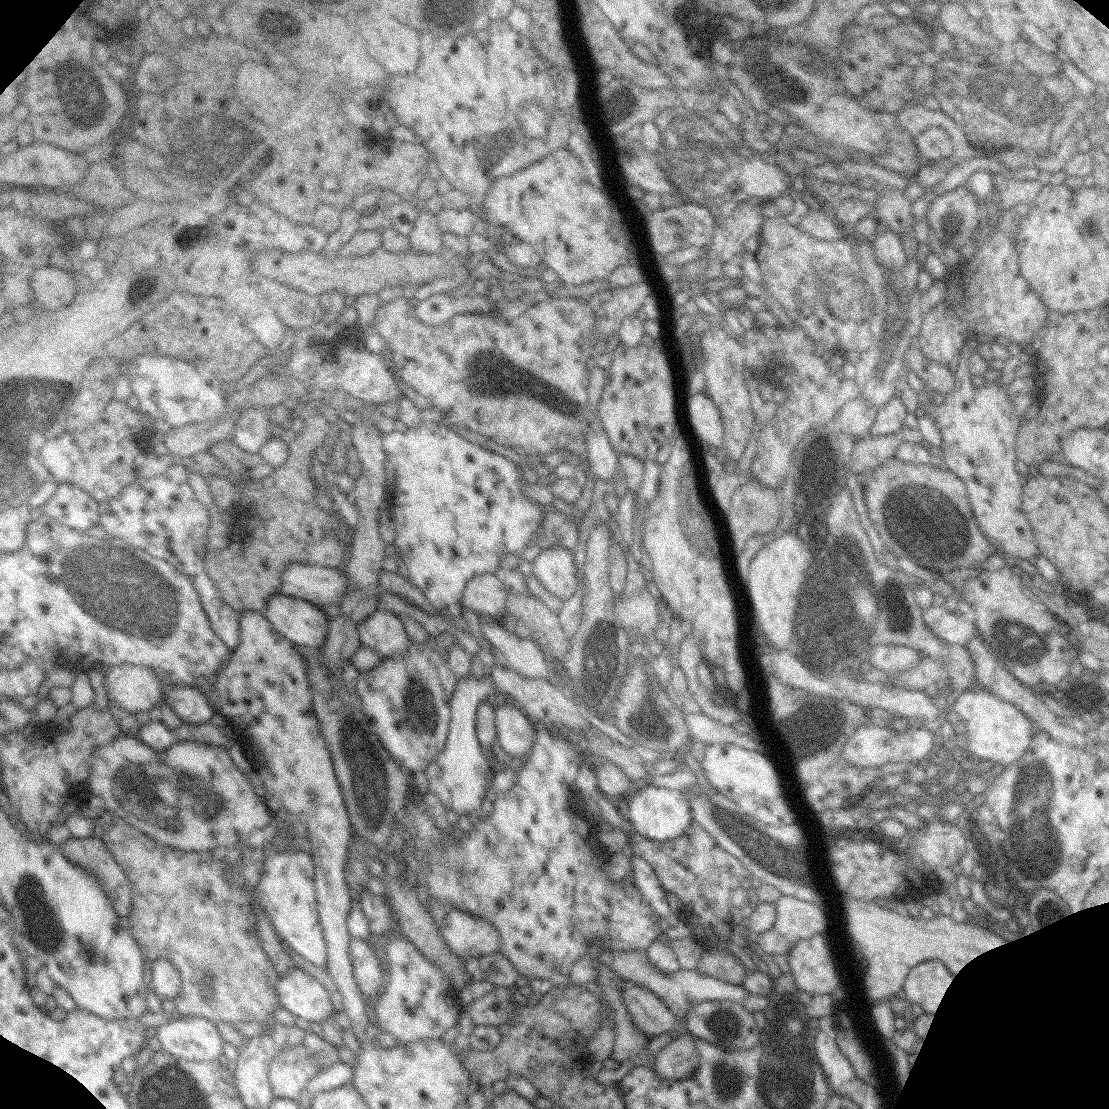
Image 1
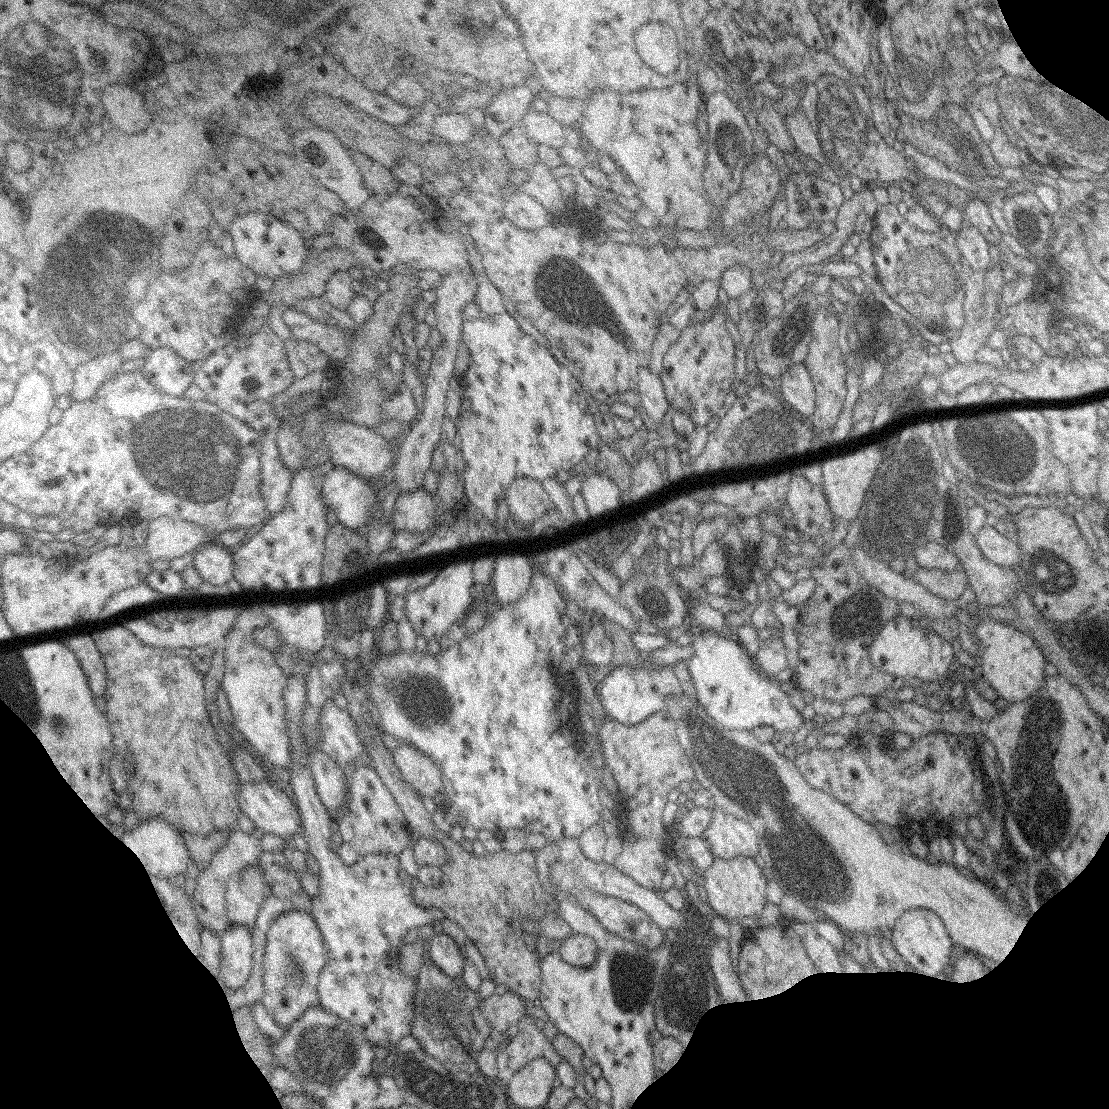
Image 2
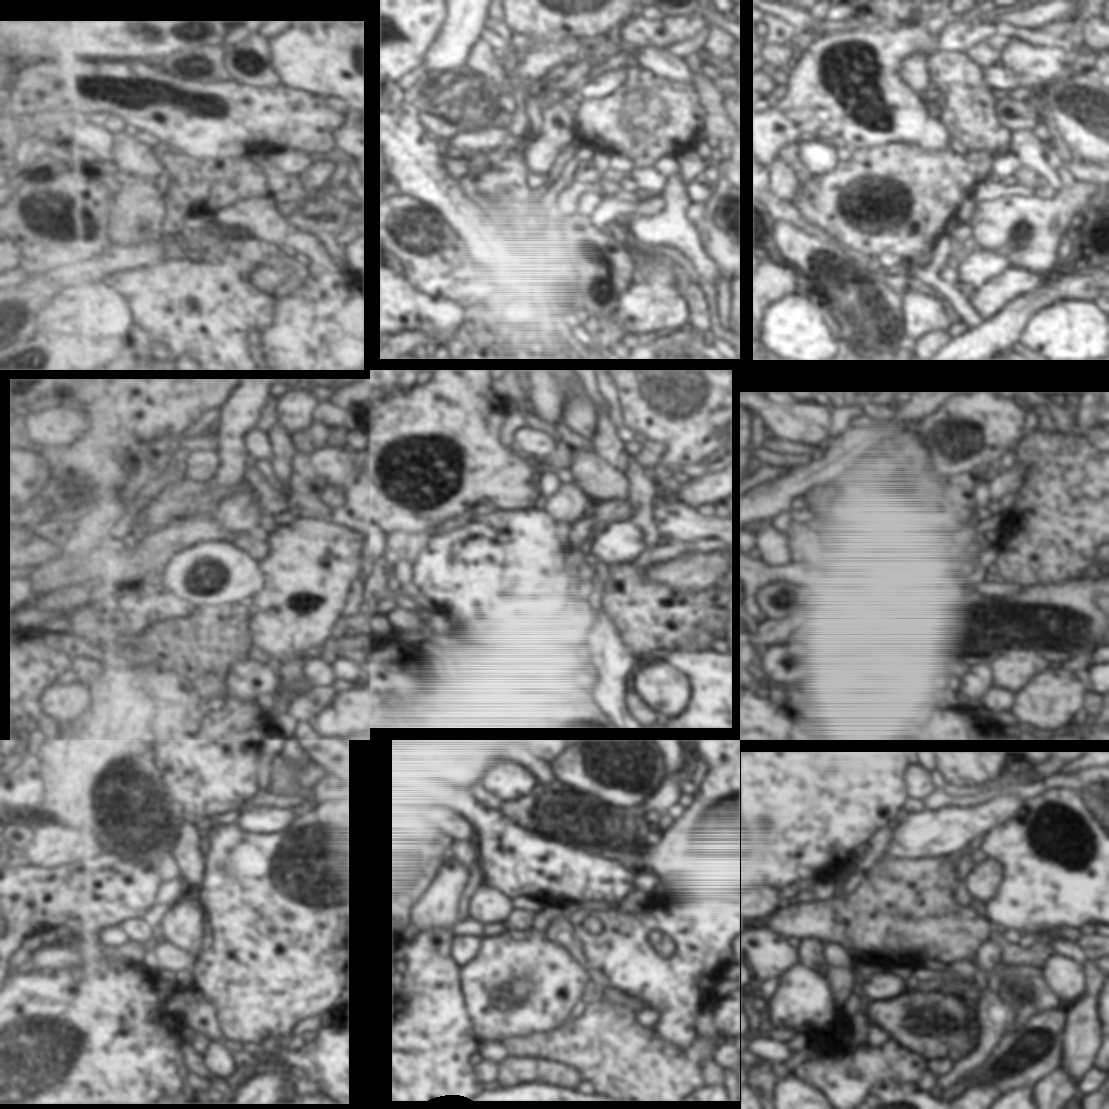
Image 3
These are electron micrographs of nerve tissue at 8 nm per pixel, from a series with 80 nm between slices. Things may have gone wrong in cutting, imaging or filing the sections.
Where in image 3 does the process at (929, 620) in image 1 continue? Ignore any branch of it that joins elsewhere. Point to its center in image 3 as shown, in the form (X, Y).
(977, 270)

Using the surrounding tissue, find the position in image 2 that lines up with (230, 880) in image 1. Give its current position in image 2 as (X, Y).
(199, 675)

